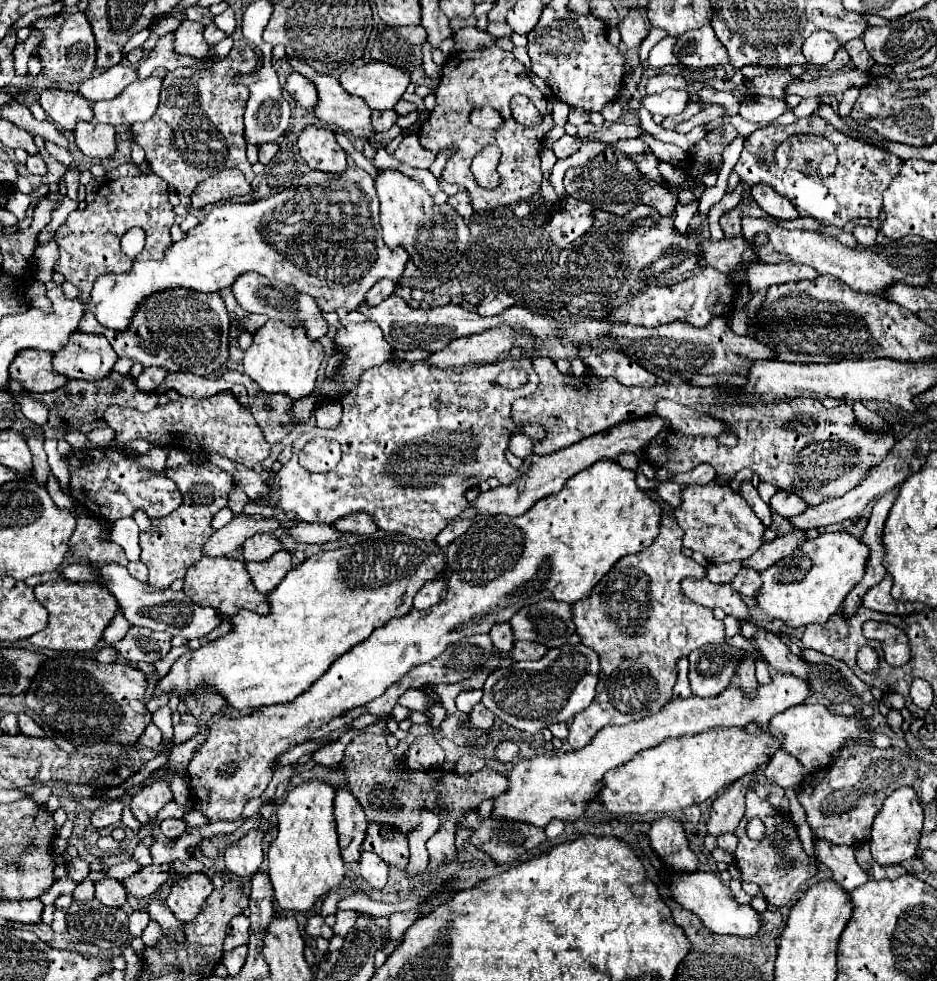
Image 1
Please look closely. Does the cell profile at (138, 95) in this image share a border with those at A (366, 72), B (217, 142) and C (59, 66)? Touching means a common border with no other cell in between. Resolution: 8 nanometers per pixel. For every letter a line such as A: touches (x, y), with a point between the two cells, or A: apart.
A: apart
B: touches (157, 105)
C: apart

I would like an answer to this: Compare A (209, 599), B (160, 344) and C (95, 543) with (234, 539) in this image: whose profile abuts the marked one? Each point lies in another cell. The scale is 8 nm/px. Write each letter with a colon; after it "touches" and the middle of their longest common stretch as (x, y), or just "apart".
A: touches (215, 556)
B: apart
C: apart

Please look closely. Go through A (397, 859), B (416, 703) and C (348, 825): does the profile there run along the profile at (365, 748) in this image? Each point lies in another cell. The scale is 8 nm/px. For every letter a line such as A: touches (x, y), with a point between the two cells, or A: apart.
A: touches (390, 827)
B: apart
C: touches (358, 802)

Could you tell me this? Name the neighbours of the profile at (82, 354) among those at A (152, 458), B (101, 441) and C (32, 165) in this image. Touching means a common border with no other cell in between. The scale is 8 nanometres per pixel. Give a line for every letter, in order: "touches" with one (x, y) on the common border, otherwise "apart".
A: apart
B: apart
C: apart

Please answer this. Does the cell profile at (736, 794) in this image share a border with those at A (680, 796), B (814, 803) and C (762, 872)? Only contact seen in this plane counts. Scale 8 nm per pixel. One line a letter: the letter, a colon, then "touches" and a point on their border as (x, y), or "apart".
A: touches (731, 784)
B: apart
C: touches (744, 809)

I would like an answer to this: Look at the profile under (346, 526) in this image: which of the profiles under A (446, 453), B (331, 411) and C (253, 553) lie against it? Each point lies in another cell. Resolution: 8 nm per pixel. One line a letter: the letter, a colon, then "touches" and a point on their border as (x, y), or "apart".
A: touches (359, 512)
B: apart
C: apart

